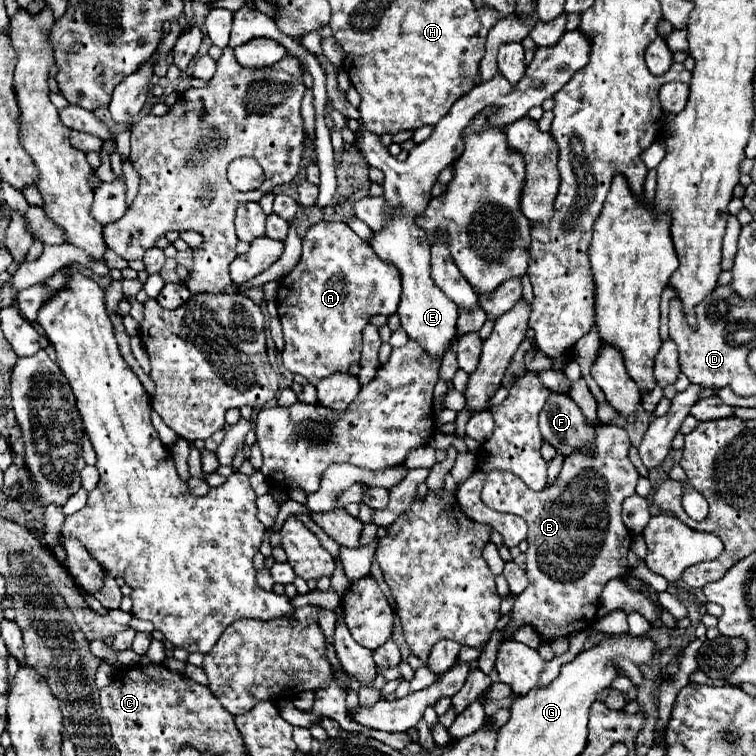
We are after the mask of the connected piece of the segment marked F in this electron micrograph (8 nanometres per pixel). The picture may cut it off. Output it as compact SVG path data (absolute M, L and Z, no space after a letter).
M549 392L539 414L539 428L543 440L551 442L565 456L573 450L591 448L595 438L593 426L589 426L581 408L567 392Z

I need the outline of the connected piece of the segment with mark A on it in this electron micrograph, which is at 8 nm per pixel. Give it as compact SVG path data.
M319 222L313 224L303 238L303 254L297 266L279 280L277 312L283 324L285 350L283 364L301 374L309 384L317 386L337 370L349 370L361 356L361 332L375 314L395 314L401 298L401 278L395 266L381 262L375 250L363 242L345 222Z

